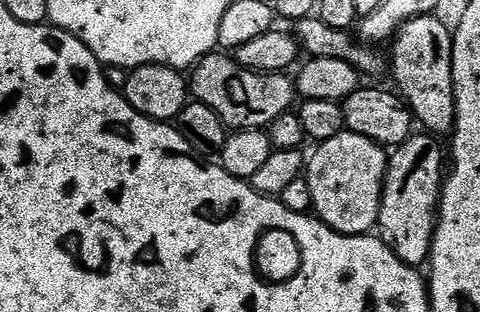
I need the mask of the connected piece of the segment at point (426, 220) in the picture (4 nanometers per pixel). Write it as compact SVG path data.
M430 134L411 135L409 140L389 153L386 184L382 188L382 205L376 225L377 235L402 259L404 264L422 266L429 261L430 244L444 183L442 148Z

